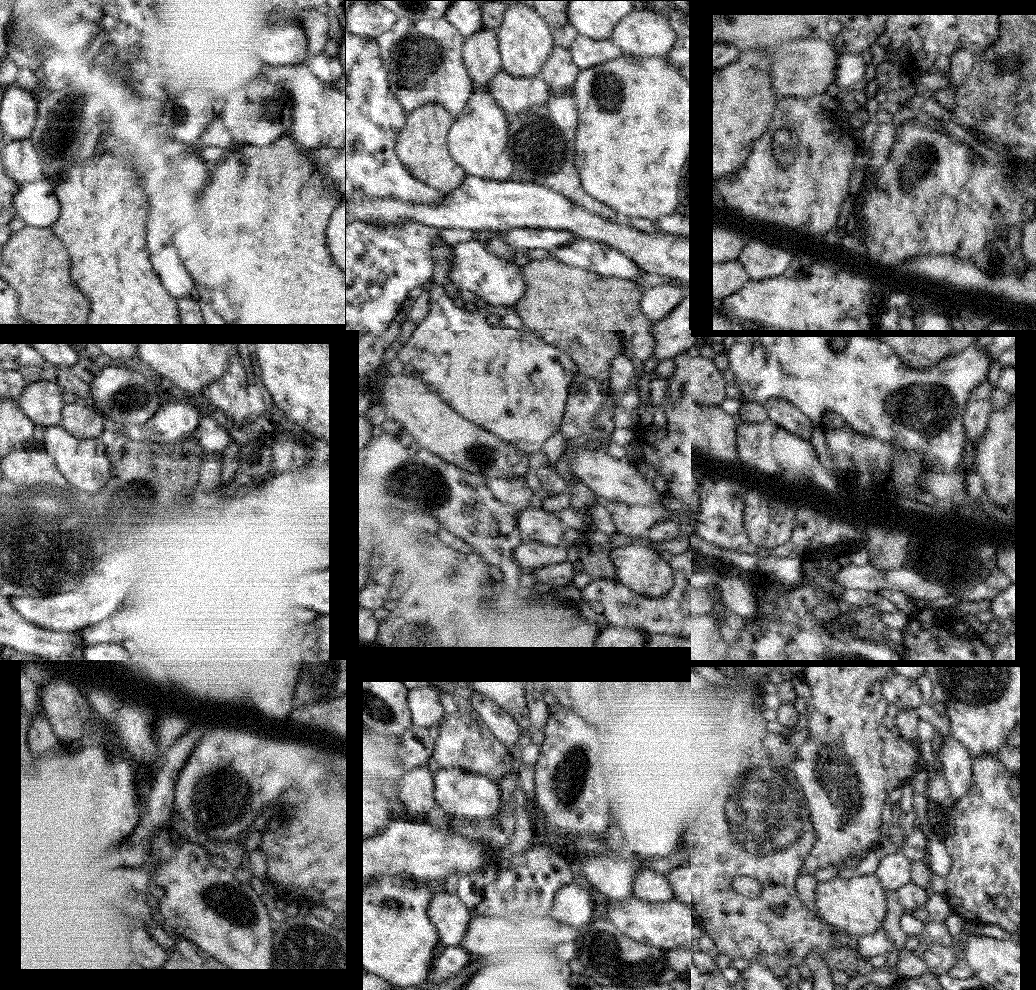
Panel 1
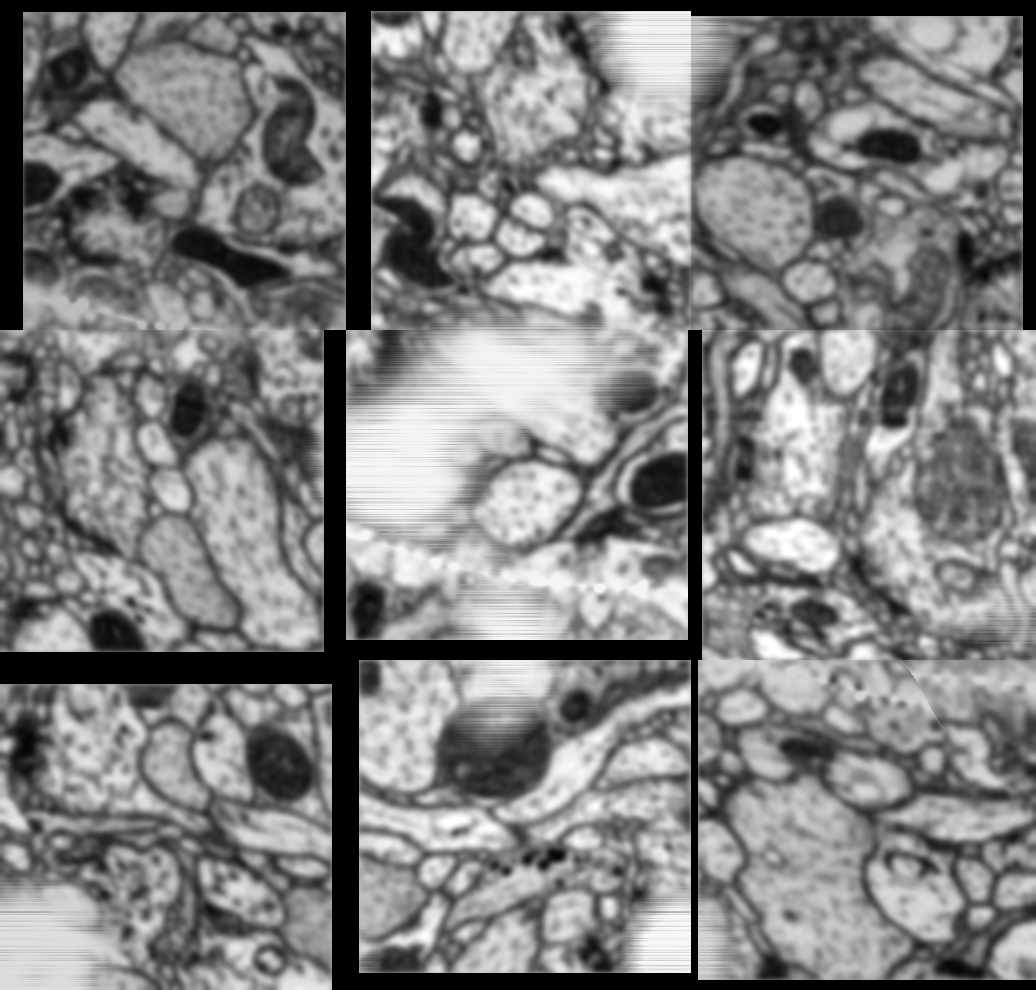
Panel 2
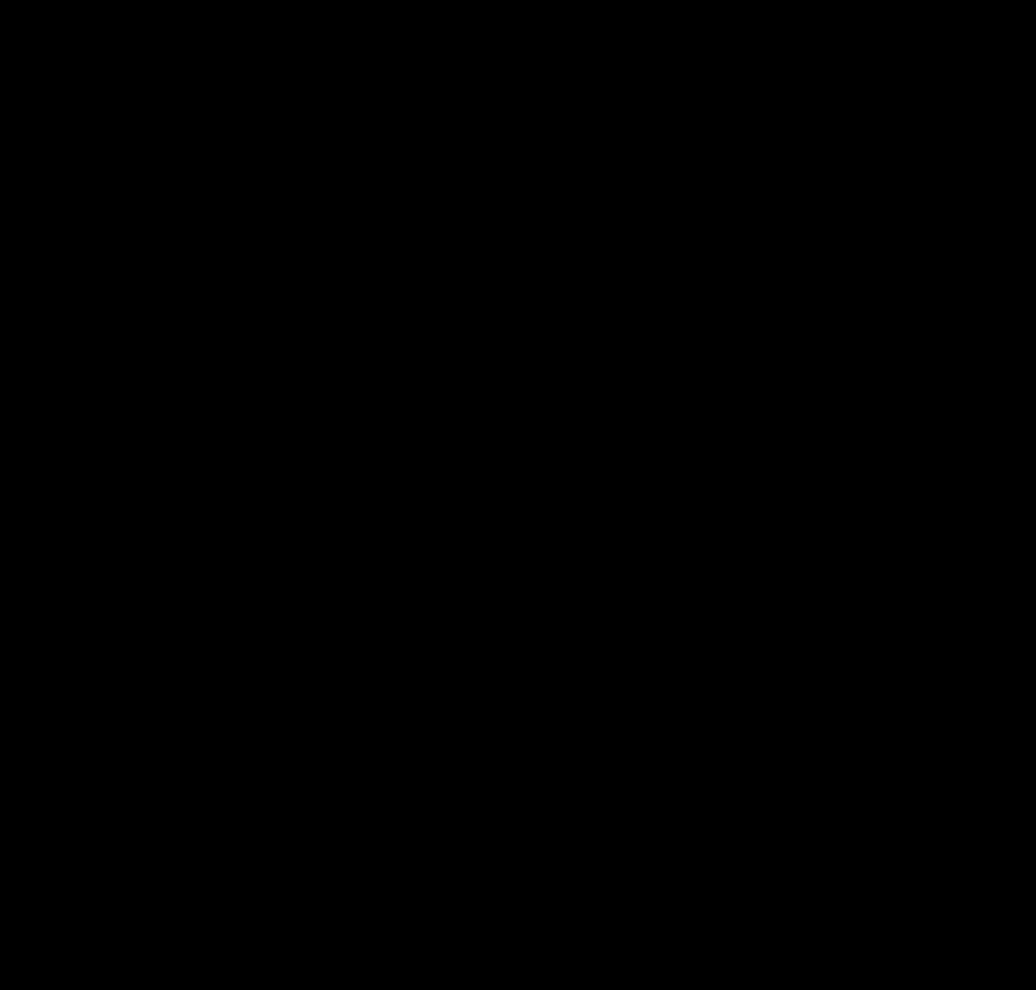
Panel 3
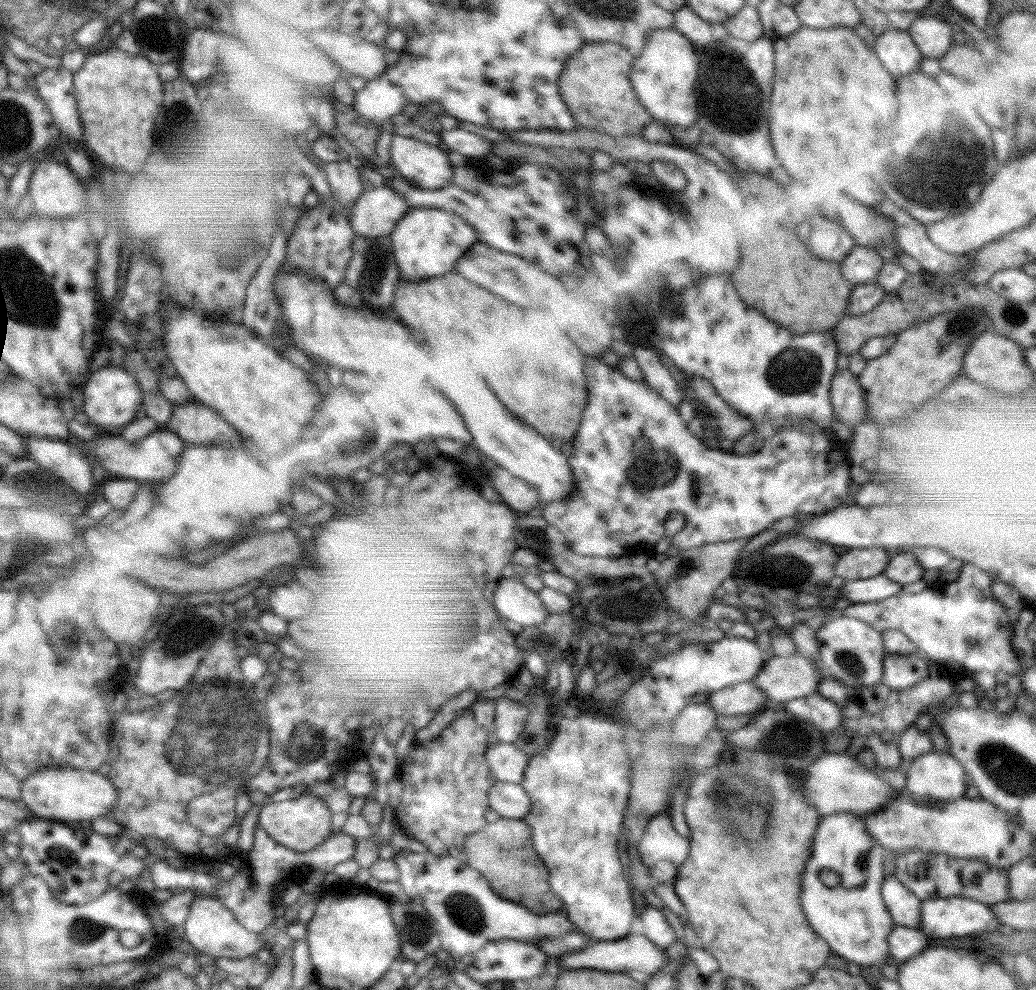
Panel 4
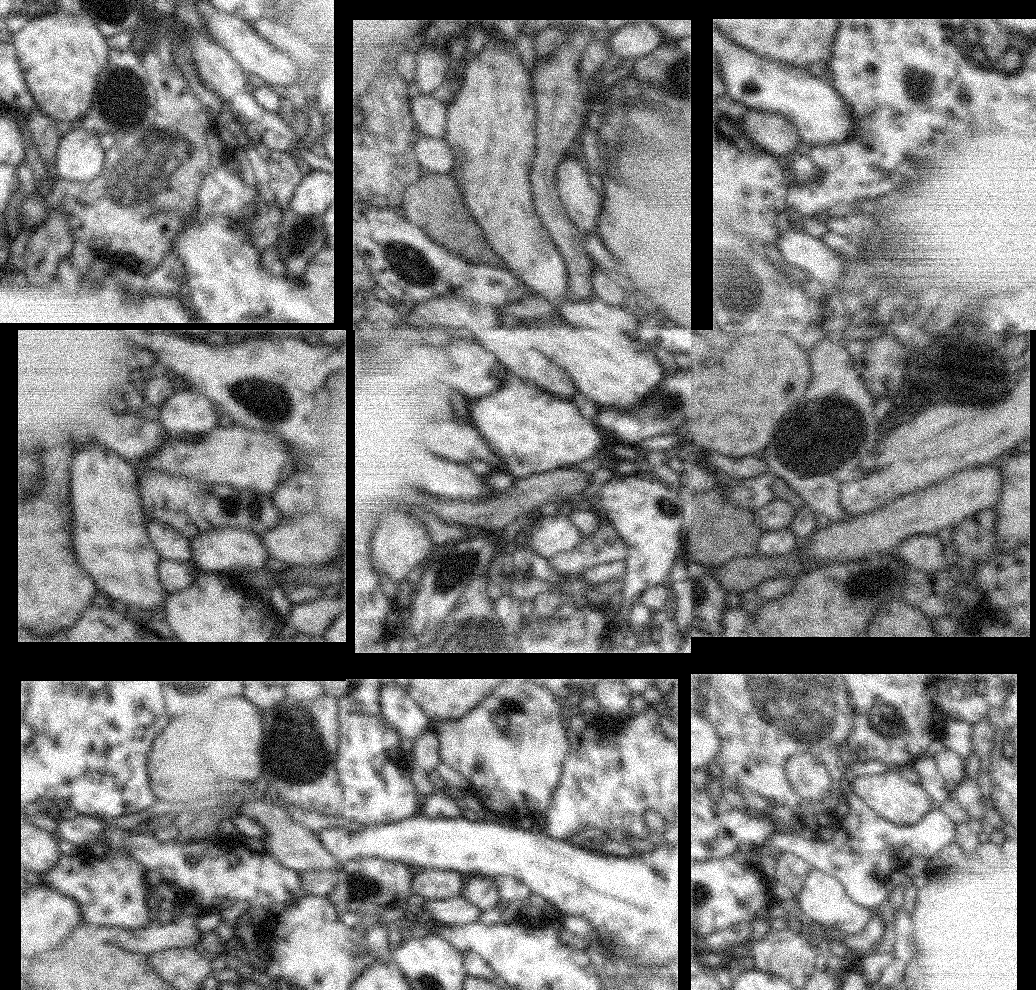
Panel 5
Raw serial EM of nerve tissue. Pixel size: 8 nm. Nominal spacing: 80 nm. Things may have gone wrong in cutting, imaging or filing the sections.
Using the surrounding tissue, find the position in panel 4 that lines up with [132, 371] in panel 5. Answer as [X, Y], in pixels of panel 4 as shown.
[886, 729]

